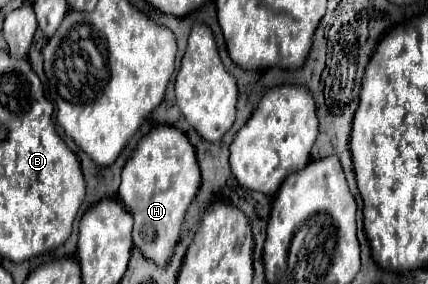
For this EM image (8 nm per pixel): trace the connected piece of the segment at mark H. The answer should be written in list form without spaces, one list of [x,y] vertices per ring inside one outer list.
[[[157,125],[153,127],[133,151],[131,159],[123,167],[121,185],[119,185],[119,201],[133,215],[133,243],[141,249],[141,253],[165,267],[179,239],[179,229],[185,219],[185,211],[193,201],[201,183],[199,165],[195,157],[195,149],[185,133],[181,133],[173,125]]]

